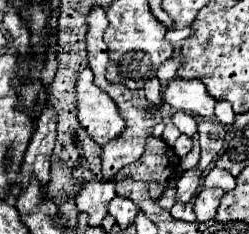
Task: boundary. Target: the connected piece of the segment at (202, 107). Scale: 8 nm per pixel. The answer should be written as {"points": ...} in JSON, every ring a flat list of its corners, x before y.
{"points":[[174,78,170,84,166,84,162,98,174,110,184,110,196,118,214,120,216,100,206,92,204,84,198,84,198,80]]}

